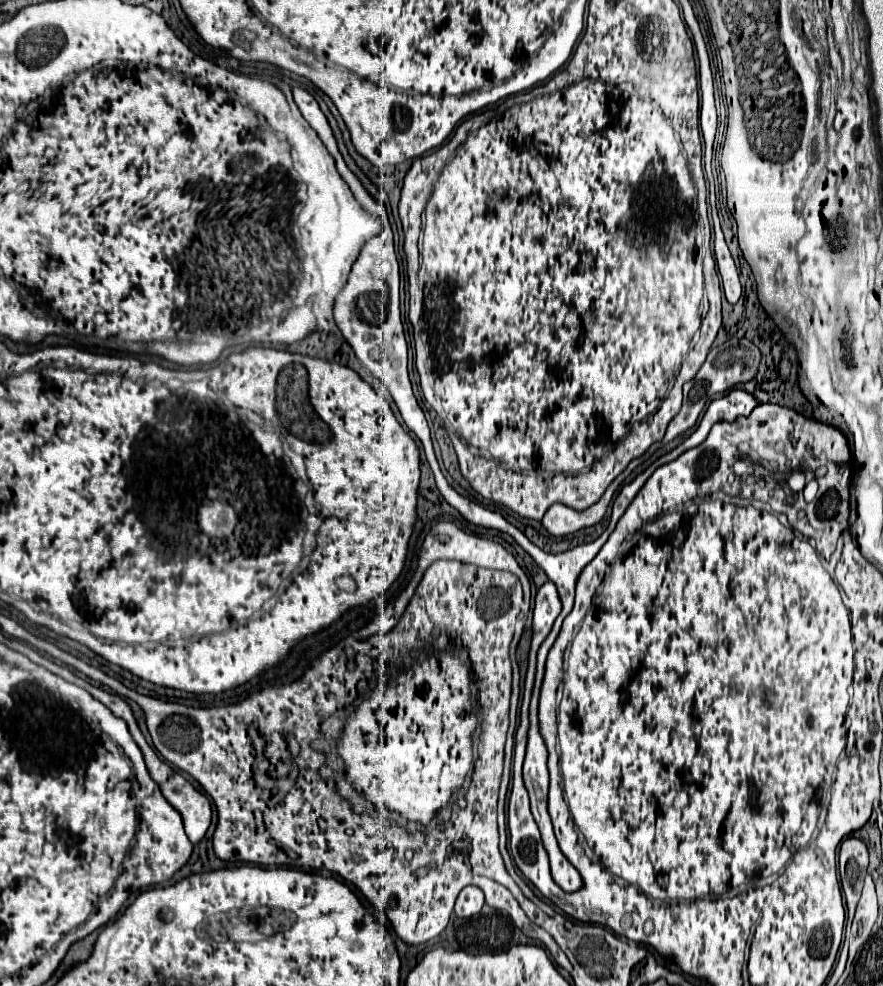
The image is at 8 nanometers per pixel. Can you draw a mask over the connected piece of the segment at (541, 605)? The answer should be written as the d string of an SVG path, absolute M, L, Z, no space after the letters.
M546 582L538 588L536 600L534 600L534 616L532 616L532 642L530 650L538 650L544 638L548 636L556 616L560 614L560 600L556 594L556 586L552 582Z

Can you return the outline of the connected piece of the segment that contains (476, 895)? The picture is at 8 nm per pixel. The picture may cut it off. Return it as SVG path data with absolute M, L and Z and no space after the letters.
M466 886L458 894L454 912L458 916L462 916L462 918L468 918L468 916L478 914L482 910L482 906L484 906L484 894L482 894L482 890L478 886Z

